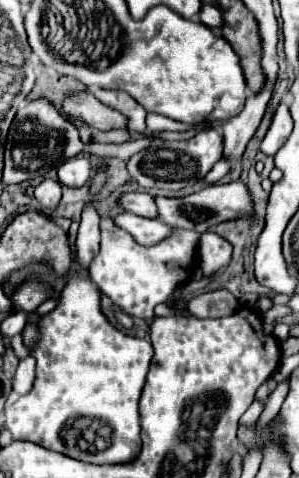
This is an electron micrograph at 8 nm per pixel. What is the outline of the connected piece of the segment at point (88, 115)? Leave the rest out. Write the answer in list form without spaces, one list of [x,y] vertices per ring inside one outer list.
[[[76,93],[68,97],[62,105],[62,111],[72,119],[80,119],[100,131],[126,129],[128,125],[128,119],[120,111],[100,103],[92,93]]]

